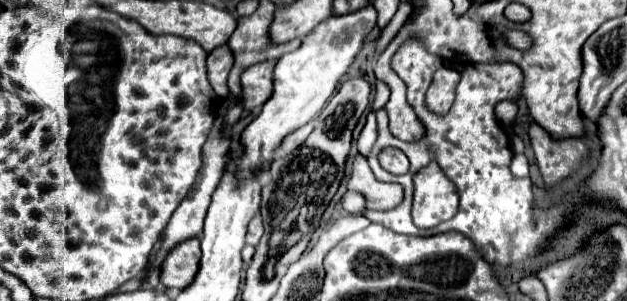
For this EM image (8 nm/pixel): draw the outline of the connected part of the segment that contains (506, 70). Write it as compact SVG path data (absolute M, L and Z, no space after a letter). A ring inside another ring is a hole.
M411 37L407 43L399 47L399 51L391 59L391 67L395 73L405 81L407 85L407 103L415 109L419 119L423 121L427 133L421 141L405 143L391 135L389 131L389 119L385 111L377 111L377 123L379 123L379 139L375 143L375 151L367 157L377 181L387 183L405 183L405 199L399 207L389 211L365 211L367 219L373 223L379 223L387 229L393 229L397 233L405 235L437 235L445 231L459 231L473 239L477 251L495 265L511 265L517 261L523 261L527 257L533 257L539 253L541 245L553 237L563 225L567 211L573 209L573 203L563 203L555 209L549 209L545 213L539 213L533 207L533 191L529 177L517 179L511 175L511 145L507 143L507 133L499 125L495 117L495 105L499 101L519 99L519 91L523 89L523 71L515 63L473 63L467 65L461 71L461 81L457 87L457 97L453 107L447 115L433 115L425 105L425 91L431 83L431 76L439 69L444 60L427 51L421 39ZM381 147L399 147L411 161L409 173L405 175L391 175L379 165L379 151ZM437 161L445 171L447 177L457 185L457 191L461 195L459 211L453 219L447 223L439 223L439 227L433 229L419 229L411 221L411 175L423 167L423 163Z

